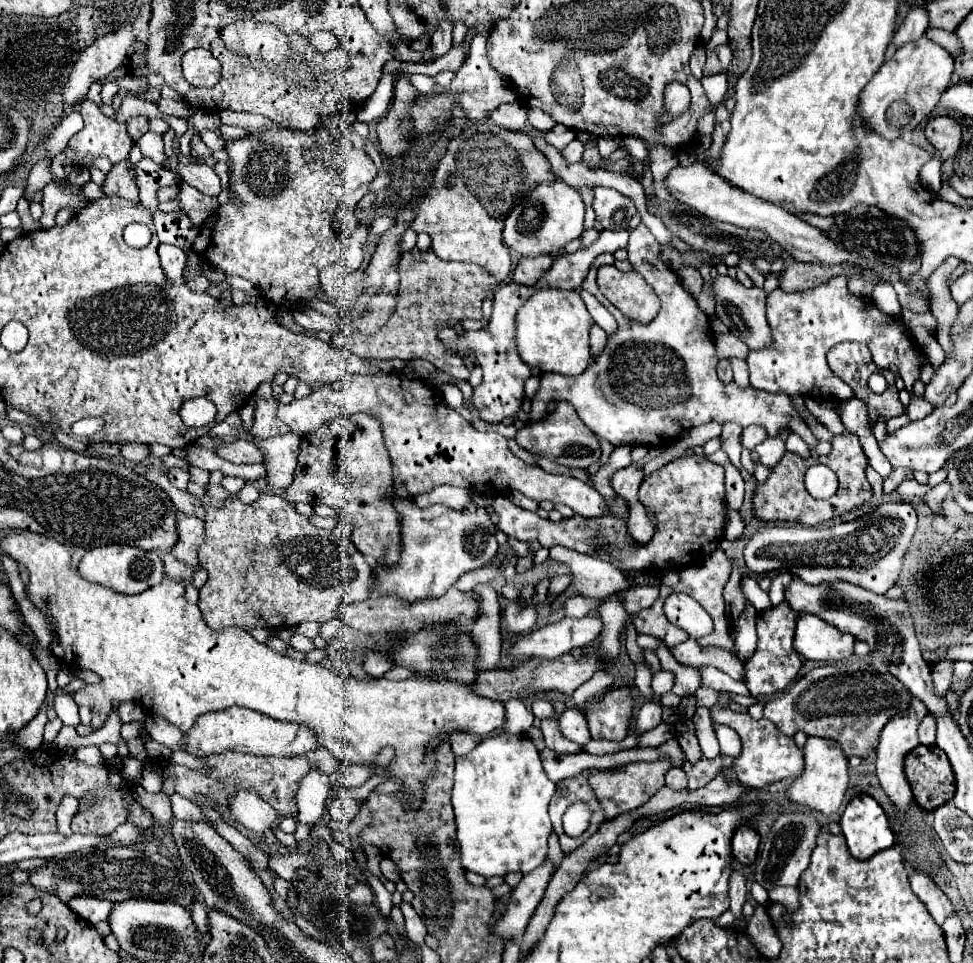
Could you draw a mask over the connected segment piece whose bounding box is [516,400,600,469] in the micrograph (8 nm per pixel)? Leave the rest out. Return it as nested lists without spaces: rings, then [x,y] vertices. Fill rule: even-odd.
[[[558,401],[555,410],[538,423],[532,423],[516,433],[516,443],[530,453],[538,453],[542,457],[550,457],[552,461],[566,467],[588,469],[592,463],[600,459],[600,443],[598,437],[580,421],[574,407],[567,401]]]

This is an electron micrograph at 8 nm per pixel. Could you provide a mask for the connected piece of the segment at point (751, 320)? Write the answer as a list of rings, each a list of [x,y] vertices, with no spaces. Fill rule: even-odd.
[[[718,275],[712,279],[712,291],[716,298],[715,314],[730,329],[732,335],[742,339],[748,349],[762,349],[770,341],[770,329],[766,323],[766,313],[764,313],[764,303],[766,303],[766,291],[762,287],[752,287],[746,289],[740,285],[740,281],[728,277],[728,275]]]

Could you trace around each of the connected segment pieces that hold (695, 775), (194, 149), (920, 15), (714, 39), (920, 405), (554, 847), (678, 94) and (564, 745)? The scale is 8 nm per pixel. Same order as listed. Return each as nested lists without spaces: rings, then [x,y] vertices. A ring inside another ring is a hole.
[[[718,755],[716,759],[708,759],[702,757],[696,763],[686,761],[686,765],[682,765],[684,773],[688,775],[688,789],[700,789],[704,787],[714,775],[718,775],[722,769],[732,767],[732,763],[736,761],[736,757],[728,757],[728,755]]]
[[[196,132],[190,142],[191,155],[195,158],[211,156],[212,150],[208,148],[200,139],[199,133]]]
[[[916,7],[916,9],[908,11],[908,15],[904,17],[902,25],[898,27],[892,43],[896,47],[900,47],[900,45],[924,35],[926,29],[928,29],[928,11],[926,11],[926,7]]]
[[[716,30],[713,32],[710,41],[704,44],[704,49],[706,52],[714,50],[717,46],[727,43],[727,31],[726,30]]]
[[[910,395],[910,405],[908,405],[908,409],[906,409],[906,413],[908,413],[908,417],[912,419],[912,421],[916,421],[916,419],[924,419],[926,415],[930,415],[934,409],[932,409],[932,403],[928,403],[926,399],[922,399],[922,397],[918,397],[918,395]]]
[[[552,833],[550,839],[548,839],[548,859],[554,863],[554,867],[560,865],[560,861],[564,859],[564,853],[560,849],[560,843],[558,843],[558,835]]]
[[[672,83],[666,87],[666,109],[674,115],[680,115],[688,109],[690,105],[690,91],[680,85],[680,83]]]
[[[544,719],[542,721],[542,733],[544,733],[544,739],[546,739],[546,747],[560,753],[560,755],[568,755],[568,753],[582,753],[582,747],[568,741],[560,731],[558,731],[558,725],[556,721],[552,719]]]

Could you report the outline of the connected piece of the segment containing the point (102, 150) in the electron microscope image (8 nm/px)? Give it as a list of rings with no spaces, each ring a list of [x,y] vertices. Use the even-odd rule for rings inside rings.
[[[82,101],[84,129],[70,139],[70,147],[78,151],[86,161],[104,155],[112,163],[128,159],[132,149],[132,139],[128,137],[126,125],[106,119],[94,101]]]

